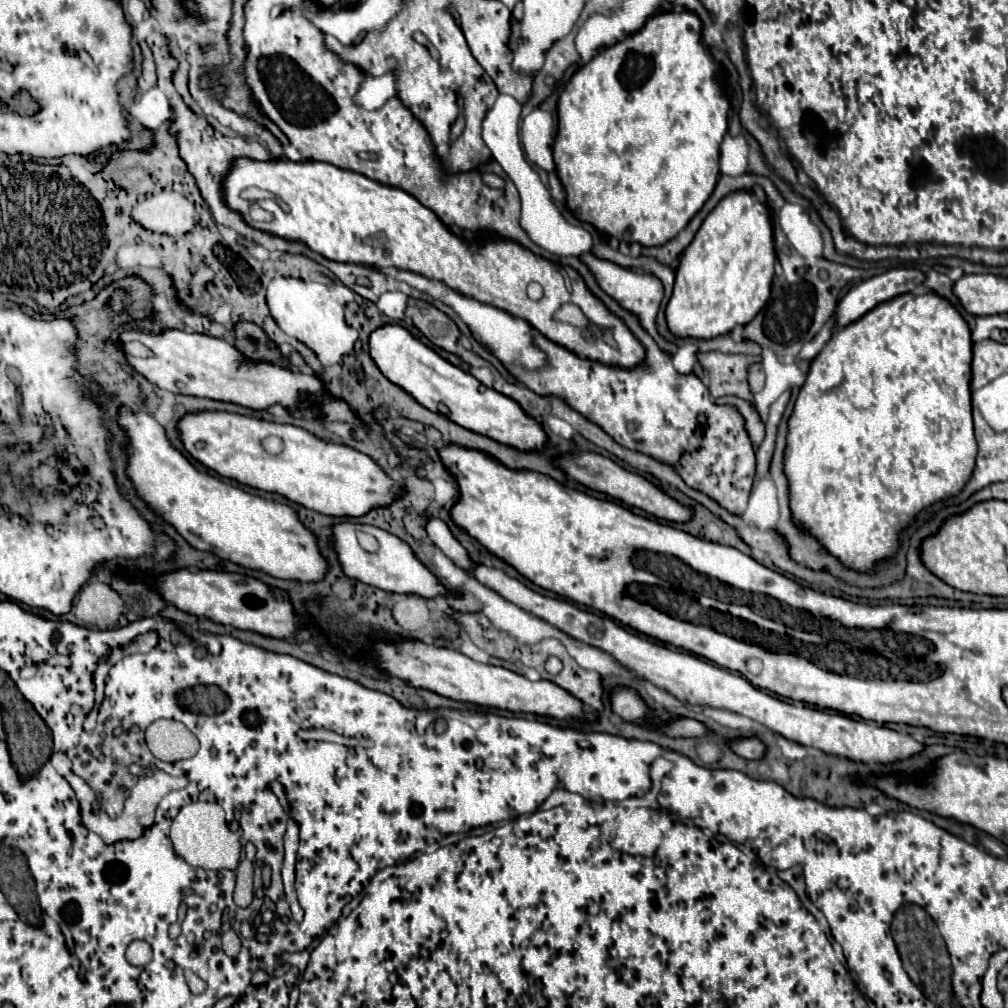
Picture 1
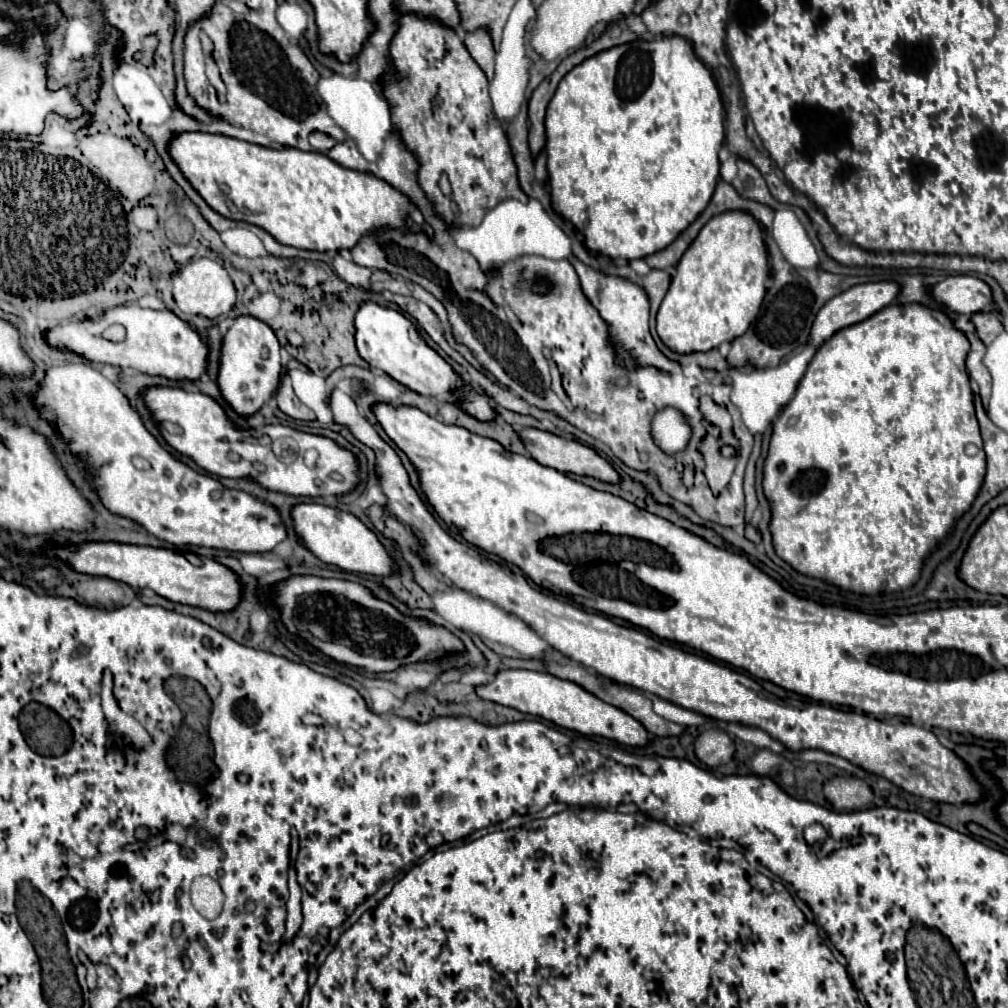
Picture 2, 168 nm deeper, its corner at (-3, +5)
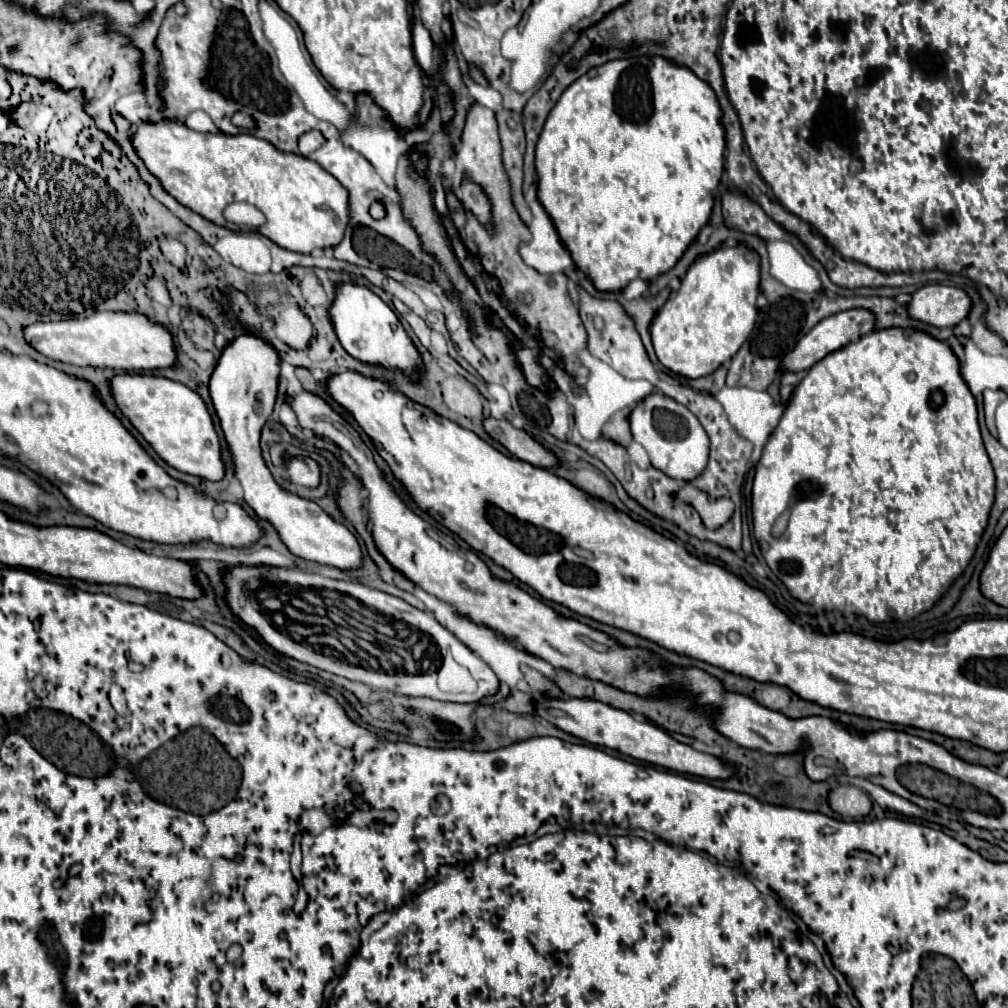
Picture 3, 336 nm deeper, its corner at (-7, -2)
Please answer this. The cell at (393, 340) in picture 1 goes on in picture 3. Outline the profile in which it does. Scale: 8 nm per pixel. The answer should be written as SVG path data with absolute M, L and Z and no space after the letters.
M343 282L335 290L335 300L329 308L329 318L341 346L357 360L369 364L381 364L385 368L399 368L411 376L421 368L421 356L409 336L405 334L395 312L369 288L357 282Z

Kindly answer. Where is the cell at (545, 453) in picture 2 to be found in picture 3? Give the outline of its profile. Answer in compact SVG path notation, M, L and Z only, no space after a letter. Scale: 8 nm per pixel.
M485 418L483 428L495 442L503 444L519 460L547 470L557 466L557 460L549 450L545 450L539 442L535 442L525 430L517 430L509 420Z

